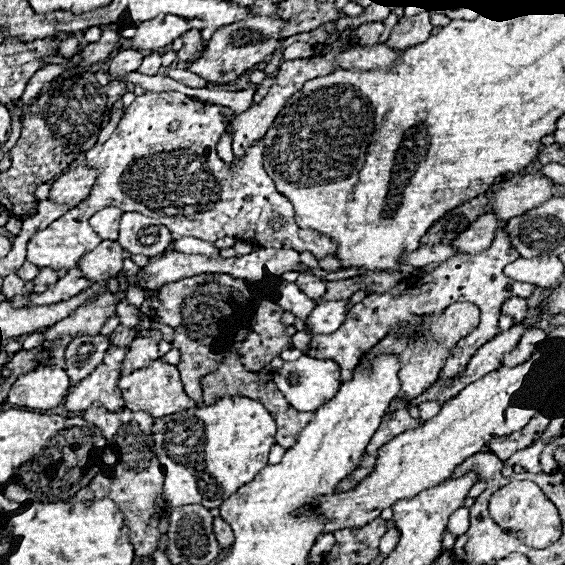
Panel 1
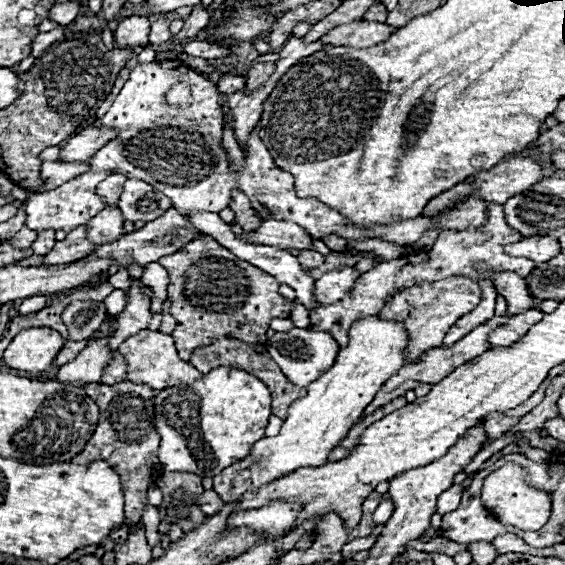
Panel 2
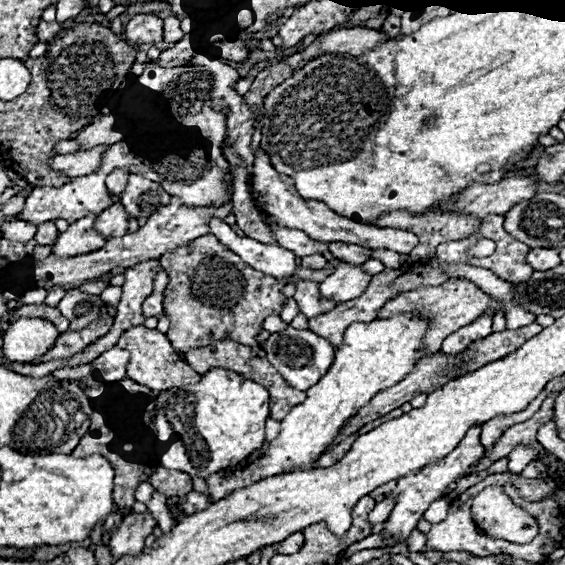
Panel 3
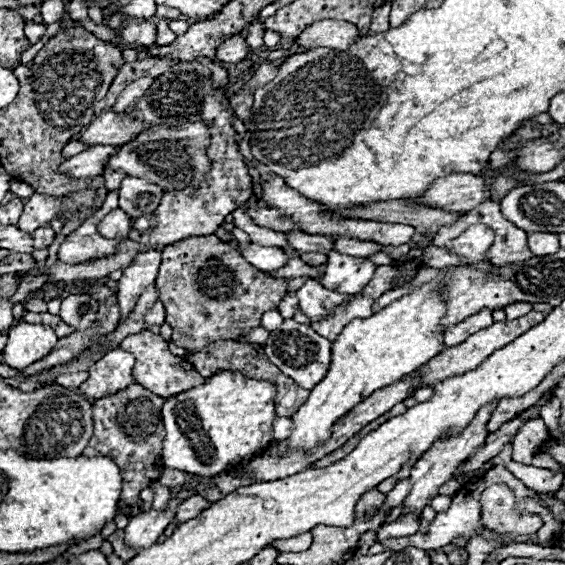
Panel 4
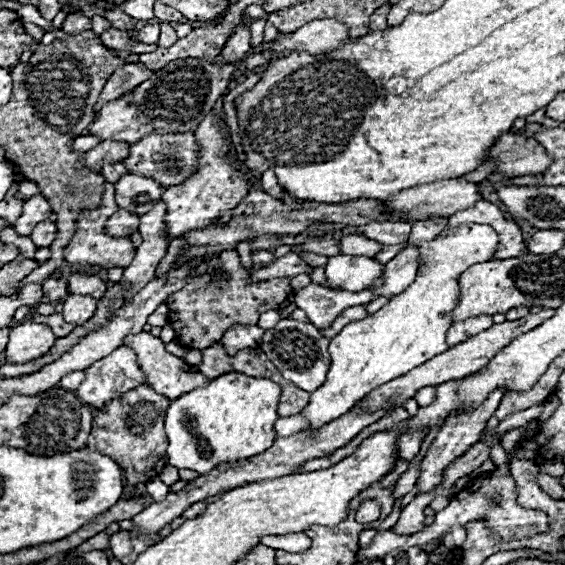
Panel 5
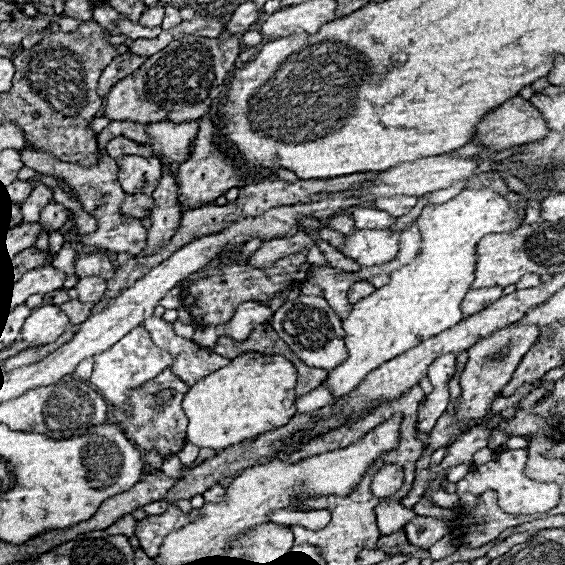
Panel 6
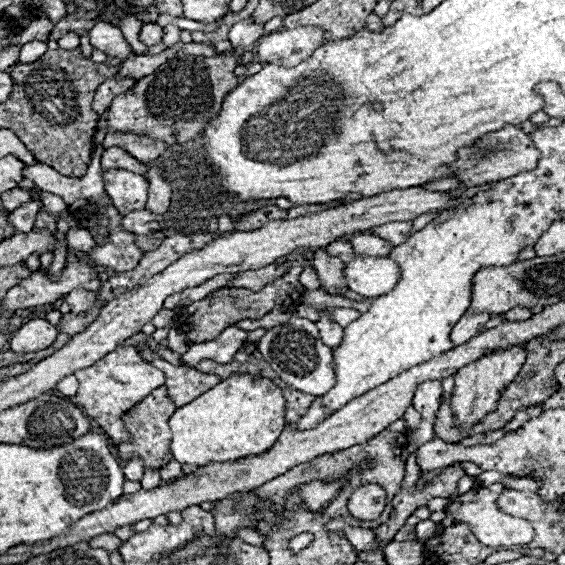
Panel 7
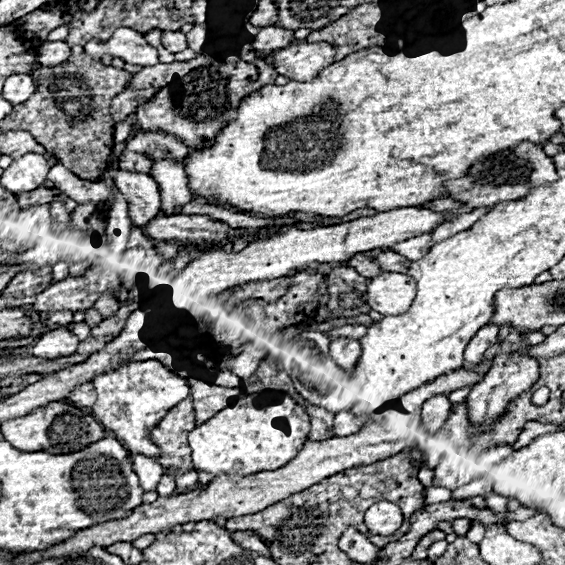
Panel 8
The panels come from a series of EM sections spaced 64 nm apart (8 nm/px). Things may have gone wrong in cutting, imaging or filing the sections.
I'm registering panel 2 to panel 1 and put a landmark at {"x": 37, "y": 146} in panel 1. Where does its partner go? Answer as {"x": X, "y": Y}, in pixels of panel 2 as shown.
{"x": 41, "y": 111}

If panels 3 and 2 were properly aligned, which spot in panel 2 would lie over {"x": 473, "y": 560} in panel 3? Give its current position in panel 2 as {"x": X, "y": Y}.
{"x": 483, "y": 550}

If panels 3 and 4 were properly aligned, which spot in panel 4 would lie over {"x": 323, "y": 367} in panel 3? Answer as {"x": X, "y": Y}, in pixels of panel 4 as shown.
{"x": 326, "y": 363}

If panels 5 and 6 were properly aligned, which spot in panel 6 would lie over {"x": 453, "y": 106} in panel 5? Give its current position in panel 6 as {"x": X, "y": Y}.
{"x": 456, "y": 77}

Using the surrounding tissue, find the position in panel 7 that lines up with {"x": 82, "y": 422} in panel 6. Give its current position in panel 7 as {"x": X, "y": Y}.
{"x": 66, "y": 437}

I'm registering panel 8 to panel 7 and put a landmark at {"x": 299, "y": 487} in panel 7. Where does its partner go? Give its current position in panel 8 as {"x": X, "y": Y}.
{"x": 316, "y": 504}

